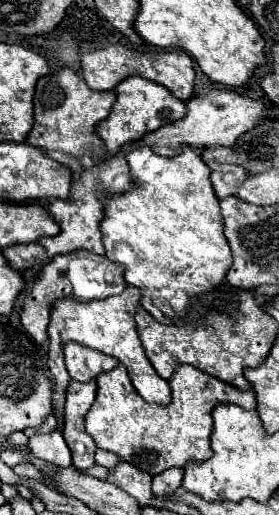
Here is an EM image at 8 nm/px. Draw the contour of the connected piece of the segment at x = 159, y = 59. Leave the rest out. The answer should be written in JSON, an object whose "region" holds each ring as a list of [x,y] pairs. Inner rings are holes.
{"region":[[[109,44],[101,50],[93,50],[89,54],[81,56],[81,76],[89,84],[91,90],[113,90],[121,80],[129,76],[141,76],[151,82],[157,82],[165,86],[169,92],[173,92],[179,100],[187,102],[193,94],[193,80],[195,80],[195,70],[193,70],[193,60],[177,50],[177,52],[139,52],[133,48],[127,48],[123,44]]]}

